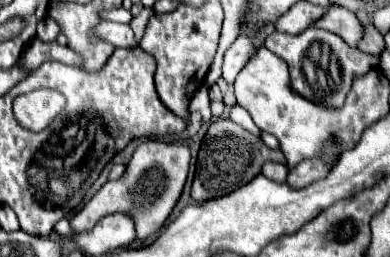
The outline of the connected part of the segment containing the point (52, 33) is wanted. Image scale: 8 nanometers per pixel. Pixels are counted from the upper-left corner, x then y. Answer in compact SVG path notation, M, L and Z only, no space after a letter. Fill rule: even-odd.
M46 17L46 19L42 19L42 21L38 23L38 33L36 33L36 37L38 37L40 41L44 41L44 43L56 41L58 33L60 33L60 25L58 25L56 21L52 21L50 17Z

